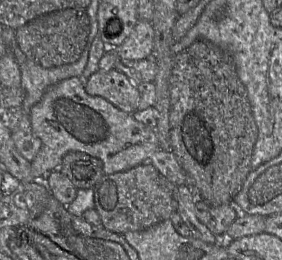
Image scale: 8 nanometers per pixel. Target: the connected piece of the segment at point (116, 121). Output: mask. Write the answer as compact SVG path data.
M79 77L62 80L48 88L31 108L32 131L41 140L41 148L31 162L33 180L44 181L49 173L59 168L63 157L70 151L80 151L101 160L104 174L112 174L148 162L158 149L153 128L106 99L89 95L84 85L85 80Z

